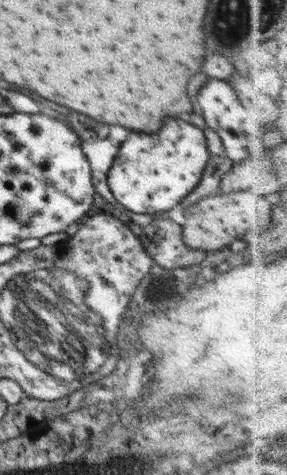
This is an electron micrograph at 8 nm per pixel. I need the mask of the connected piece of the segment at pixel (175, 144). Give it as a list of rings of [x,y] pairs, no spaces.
[[[168,120],[156,134],[130,134],[124,140],[109,170],[107,183],[116,200],[130,212],[166,212],[196,188],[208,158],[202,130],[182,120]]]

